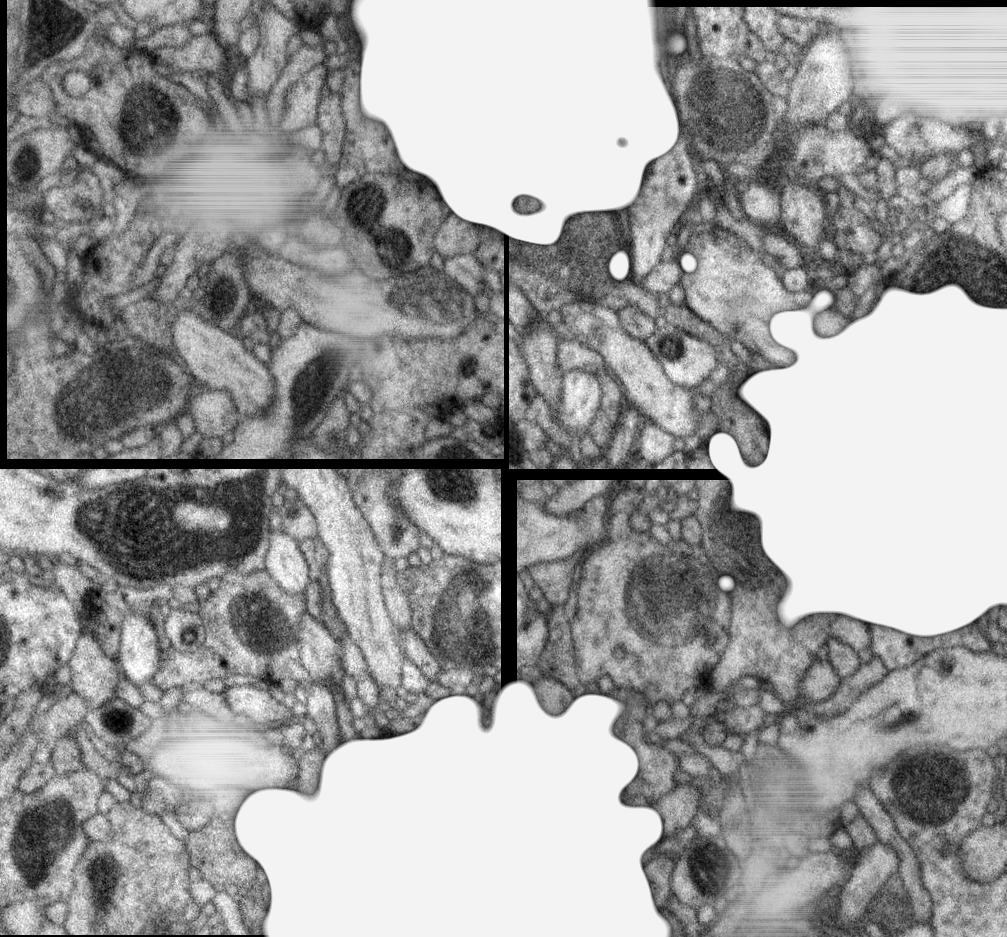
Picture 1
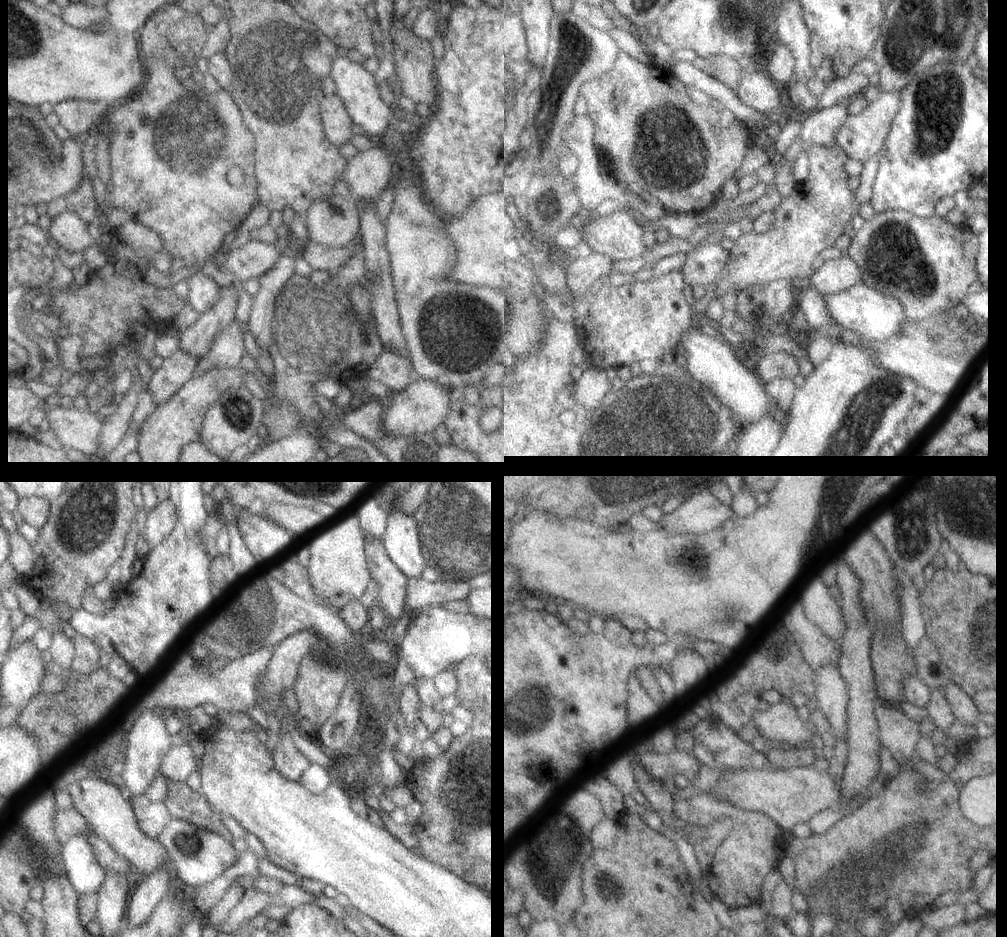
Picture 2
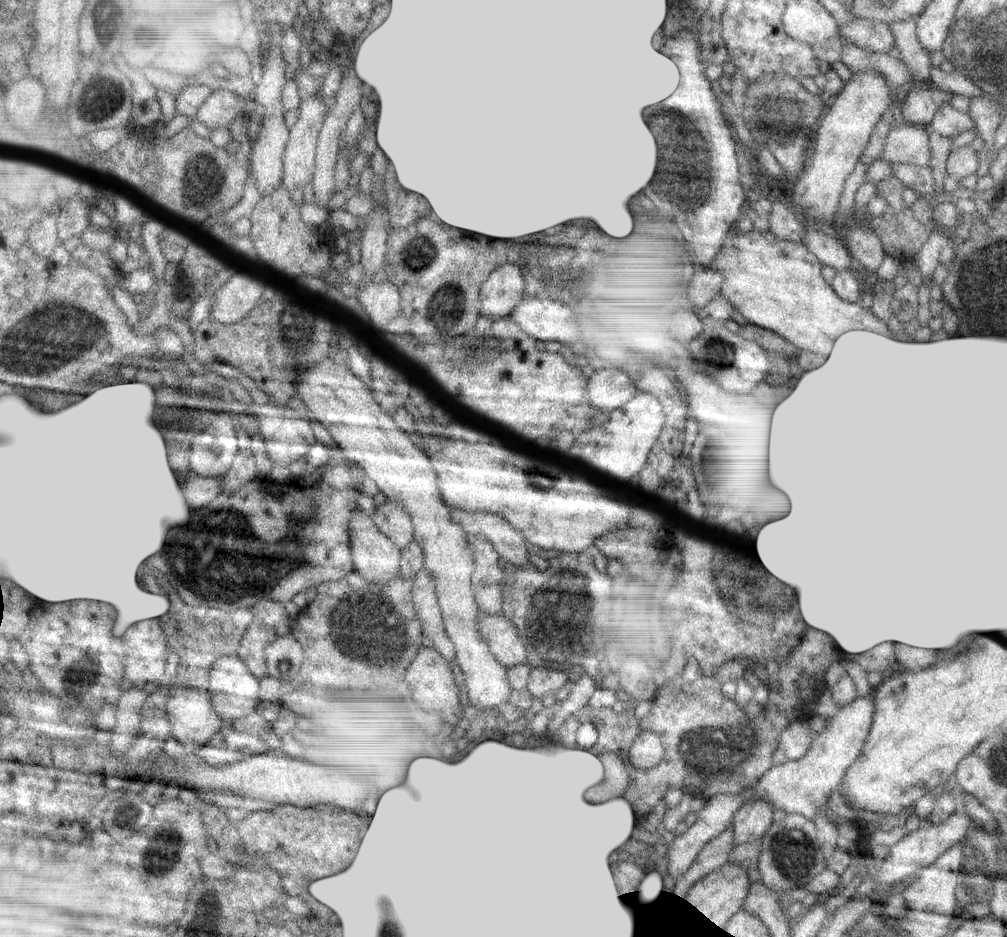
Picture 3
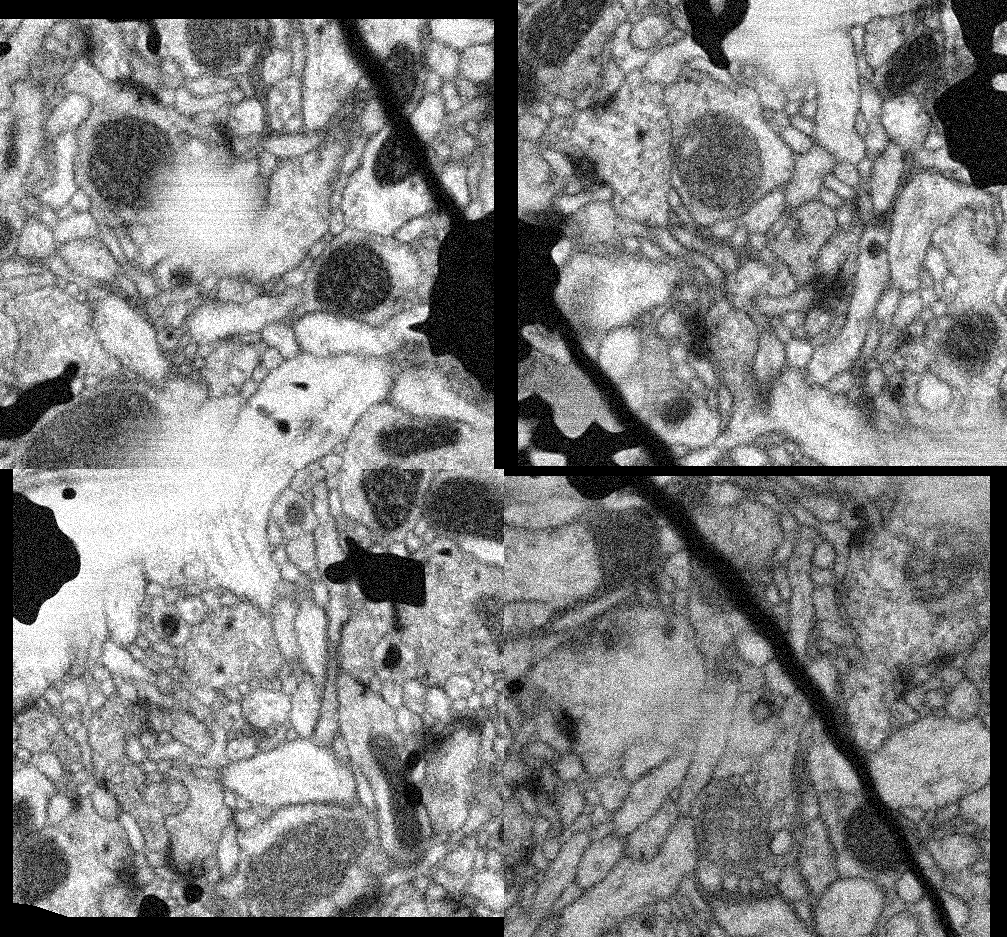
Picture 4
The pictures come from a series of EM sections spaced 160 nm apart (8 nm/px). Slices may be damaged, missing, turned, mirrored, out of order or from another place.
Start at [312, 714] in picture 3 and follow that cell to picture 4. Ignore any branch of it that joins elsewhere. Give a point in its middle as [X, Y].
[264, 709]

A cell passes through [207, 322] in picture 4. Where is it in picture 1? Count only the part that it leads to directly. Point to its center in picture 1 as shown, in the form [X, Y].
[322, 232]

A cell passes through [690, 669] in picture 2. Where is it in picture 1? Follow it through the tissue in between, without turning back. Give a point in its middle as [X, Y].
[140, 652]

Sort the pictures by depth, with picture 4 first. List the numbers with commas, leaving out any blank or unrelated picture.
4, 2, 1, 3

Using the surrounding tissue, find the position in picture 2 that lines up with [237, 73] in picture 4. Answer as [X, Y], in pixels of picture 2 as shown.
[753, 58]

